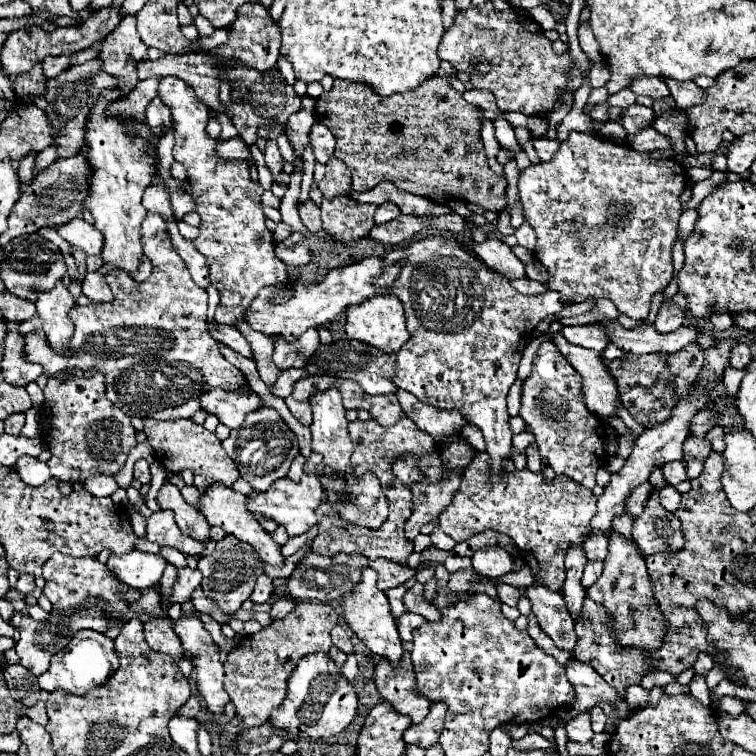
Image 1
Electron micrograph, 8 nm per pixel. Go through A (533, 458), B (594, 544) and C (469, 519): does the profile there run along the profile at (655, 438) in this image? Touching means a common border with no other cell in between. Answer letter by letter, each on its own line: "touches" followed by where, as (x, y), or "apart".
A: apart
B: touches (601, 530)
C: touches (593, 515)

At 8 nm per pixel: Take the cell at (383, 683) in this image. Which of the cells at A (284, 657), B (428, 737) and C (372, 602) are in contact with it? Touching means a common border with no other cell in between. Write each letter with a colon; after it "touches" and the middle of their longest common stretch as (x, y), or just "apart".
A: apart
B: touches (425, 715)
C: touches (390, 662)

